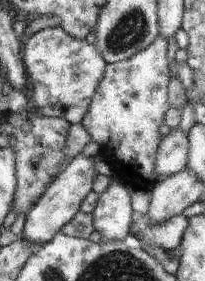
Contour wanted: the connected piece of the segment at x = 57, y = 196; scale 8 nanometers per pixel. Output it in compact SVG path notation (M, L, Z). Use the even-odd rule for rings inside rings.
M85 155L75 156L66 168L56 176L55 181L49 186L35 207L27 214L24 229L19 235L25 241L31 241L35 245L47 245L55 239L55 235L59 233L67 225L71 223L75 217L81 214L80 207L85 201L85 197L93 191L93 183L97 177L97 169L95 169L95 161L92 157Z

